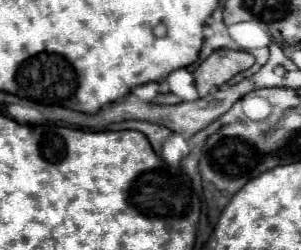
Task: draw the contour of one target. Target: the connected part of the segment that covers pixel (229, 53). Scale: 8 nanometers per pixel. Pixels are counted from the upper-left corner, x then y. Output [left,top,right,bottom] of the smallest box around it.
[193,50,255,98]

